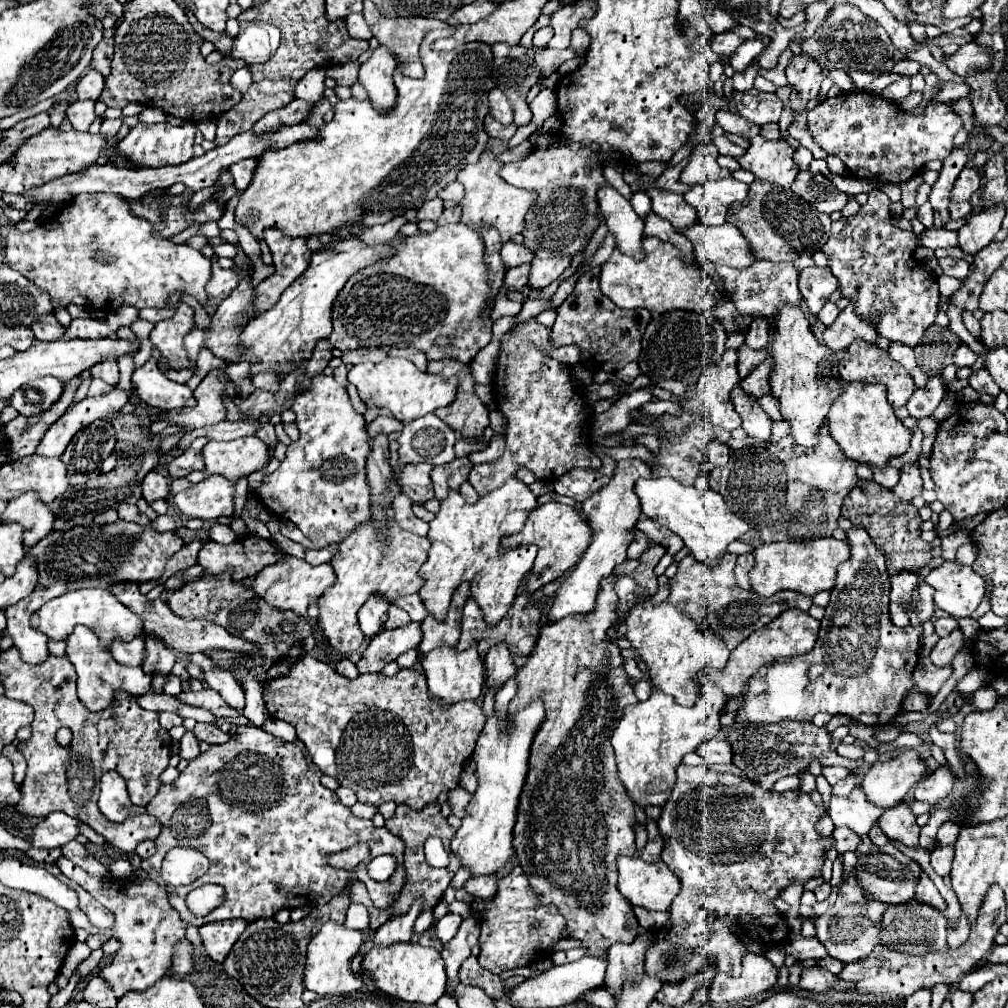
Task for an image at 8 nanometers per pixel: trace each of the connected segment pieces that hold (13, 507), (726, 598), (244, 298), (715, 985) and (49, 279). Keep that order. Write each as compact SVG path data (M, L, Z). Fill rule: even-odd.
M24 493L8 503L2 521L20 523L24 527L24 545L28 547L52 533L54 511L38 497L38 493Z
M728 553L724 555L724 559L714 565L714 567L706 567L700 561L694 561L694 555L684 557L678 563L678 573L676 577L670 579L672 591L668 601L674 603L680 609L686 609L688 613L694 615L694 621L698 625L702 625L702 629L712 629L716 635L720 635L728 649L734 649L740 641L744 641L750 633L754 633L756 629L768 625L776 615L780 615L784 609L788 607L798 607L802 611L808 611L812 605L812 597L802 597L798 593L776 593L774 597L758 597L758 593L754 591L744 591L736 585L734 579L734 567L736 567L736 559L738 555ZM700 605L706 605L706 619L700 623Z
M248 257L248 265L244 265L244 267L234 265L232 269L238 275L242 275L238 281L238 287L220 303L216 313L210 317L210 325L206 329L200 329L198 325L194 325L194 329L184 337L184 349L186 349L192 365L196 365L196 357L202 349L210 349L218 359L222 359L226 363L236 363L244 355L244 347L240 345L240 333L246 327L246 323L250 321L250 317L254 315L254 299L256 299L256 287L252 285L252 279L250 279L250 271L254 269L252 259Z
M746 953L742 959L742 971L738 977L730 977L730 973L716 973L712 979L710 999L714 1003L754 997L778 981L778 969L764 955Z
M114 193L78 195L78 205L62 207L50 221L40 223L34 231L21 232L14 228L5 239L6 261L40 289L46 289L54 307L66 307L68 303L76 303L84 307L106 309L112 301L116 301L116 307L166 307L168 297L174 291L190 293L200 303L206 301L204 285L212 275L212 261L206 259L198 249L172 243L170 239L158 235L150 221L130 213L128 201L122 197L114 197Z

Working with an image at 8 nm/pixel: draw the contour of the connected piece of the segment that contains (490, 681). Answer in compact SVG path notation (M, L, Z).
M506 645L490 647L488 655L484 657L484 665L486 665L486 687L502 685L516 673L510 651L506 649Z

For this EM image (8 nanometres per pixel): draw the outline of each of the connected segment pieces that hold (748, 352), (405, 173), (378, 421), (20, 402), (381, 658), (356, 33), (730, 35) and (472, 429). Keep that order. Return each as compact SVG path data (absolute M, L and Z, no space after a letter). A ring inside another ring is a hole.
M742 345L738 349L738 375L750 375L754 371L754 365L760 365L762 361L766 361L766 357L770 357L766 349L752 349L748 345Z
M448 25L446 29L440 29L440 31L430 31L422 43L422 61L424 61L424 67L426 67L426 75L422 79L412 79L412 77L406 77L402 73L402 63L396 67L394 71L394 85L398 89L398 97L396 97L396 103L390 111L386 113L378 113L378 109L374 109L370 105L368 99L364 101L358 101L356 97L350 97L346 101L336 101L334 105L334 117L332 121L326 121L320 129L318 129L318 141L296 141L294 145L288 145L286 149L266 149L266 153L262 155L262 161L260 165L256 167L256 173L254 173L254 179L250 183L250 187L242 193L240 201L238 201L238 207L236 207L236 221L238 223L244 223L250 233L254 237L262 237L262 231L266 227L278 227L280 231L284 231L286 235L290 237L310 237L310 235L320 235L320 233L330 233L334 229L338 229L340 225L362 225L364 229L366 227L372 227L372 225L378 225L378 223L386 223L398 215L404 215L404 211L408 209L418 209L422 203L434 199L438 195L438 191L442 191L446 185L450 185L452 181L456 181L458 173L478 161L480 153L484 151L486 143L488 143L488 135L484 131L484 117L488 115L488 91L496 87L496 81L492 79L492 61L494 61L494 55L492 55L492 47L486 45L486 43L462 43L458 45L456 49L452 51L436 51L432 49L432 43L444 35L452 35L456 31L456 25Z
M380 415L372 423L368 423L368 435L370 437L374 437L376 433L390 435L390 433L396 433L396 431L402 431L402 429L404 429L404 425L400 421L392 419L392 417L386 417L386 415Z
M38 377L22 389L16 389L10 397L10 405L20 415L38 415L40 411L50 409L50 405L60 397L64 383L54 377Z
M410 621L406 627L392 629L392 631L380 631L376 637L372 637L368 649L362 653L362 659L356 663L356 669L360 673L376 673L384 667L384 663L394 661L400 653L408 649L416 649L422 641L422 629L420 623Z
M350 13L346 17L346 27L348 27L350 37L356 37L356 39L370 39L372 37L370 27L366 25L364 13Z
M738 25L736 29L730 29L728 33L722 33L722 35L716 35L712 37L710 41L710 47L716 55L726 55L726 57L732 57L734 51L744 43L744 41L750 41L756 37L756 31L748 29L748 27L742 27Z
M438 359L438 361L428 361L428 369L430 373L438 373L442 377L454 377L458 381L456 399L448 407L436 409L434 413L454 431L462 435L480 437L482 431L488 427L488 409L474 391L476 381L470 373L470 367L454 359Z

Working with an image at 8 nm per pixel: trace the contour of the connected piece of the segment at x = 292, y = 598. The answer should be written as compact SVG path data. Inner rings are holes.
M286 555L282 557L278 563L274 565L268 565L266 569L262 569L254 583L252 583L252 589L264 597L270 605L274 607L280 607L280 609L292 609L296 611L300 617L306 617L306 609L310 605L310 601L318 599L326 587L330 587L336 579L336 573L332 569L330 563L324 563L324 565L310 565L306 559L298 559L298 557L292 557L292 555Z

